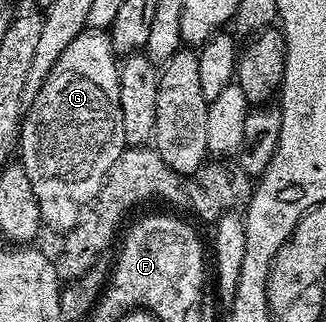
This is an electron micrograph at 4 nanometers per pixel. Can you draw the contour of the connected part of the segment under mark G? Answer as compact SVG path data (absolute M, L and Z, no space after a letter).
M85 30L53 60L48 73L40 81L36 97L27 105L26 115L20 121L18 160L34 187L41 223L47 229L50 227L61 232L72 229L80 220L84 204L91 203L97 196L114 163L127 147L125 131L122 130L117 53L112 51L112 41L107 31Z

